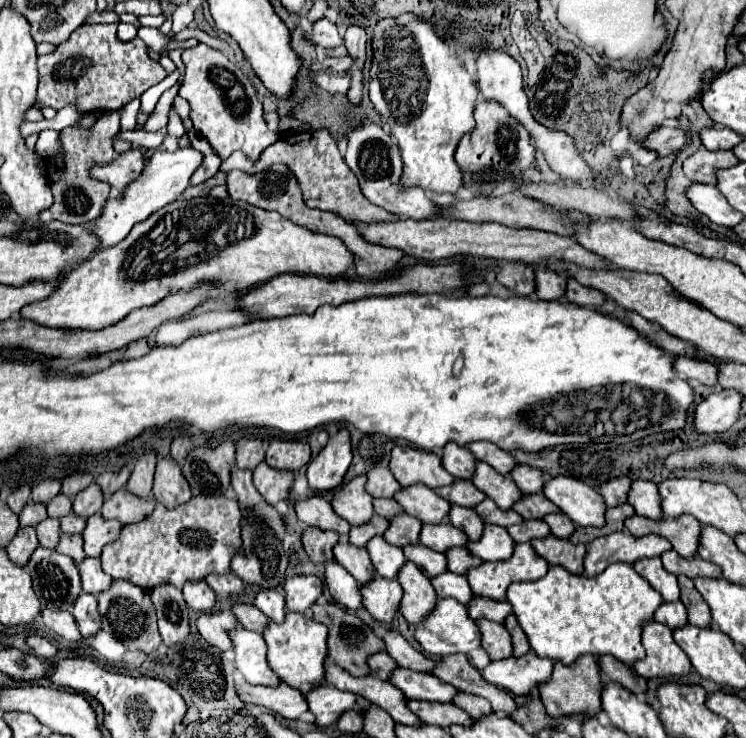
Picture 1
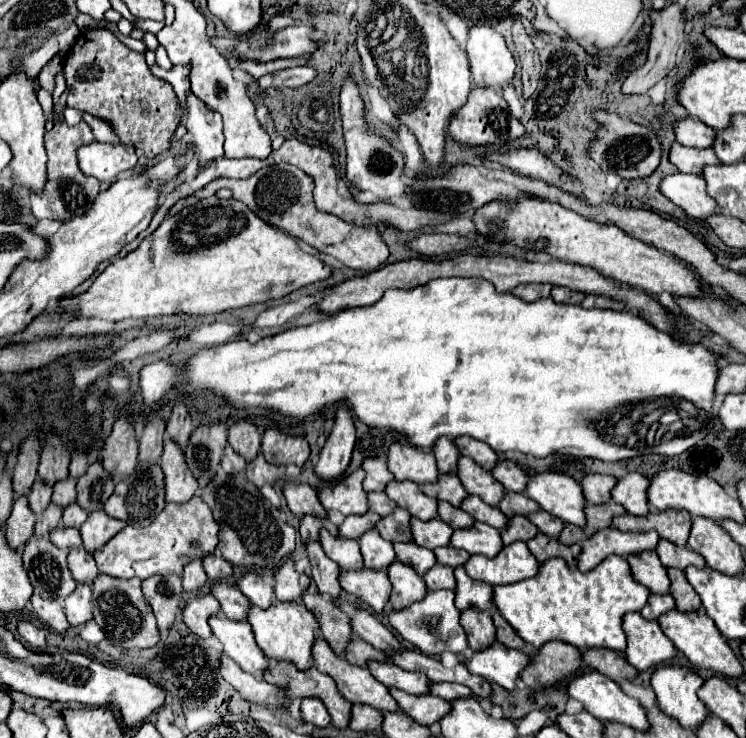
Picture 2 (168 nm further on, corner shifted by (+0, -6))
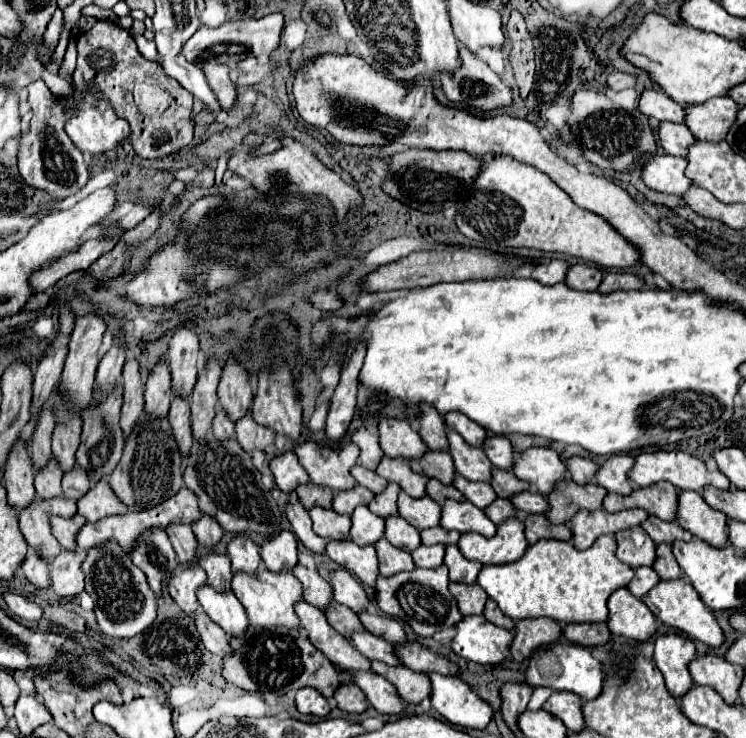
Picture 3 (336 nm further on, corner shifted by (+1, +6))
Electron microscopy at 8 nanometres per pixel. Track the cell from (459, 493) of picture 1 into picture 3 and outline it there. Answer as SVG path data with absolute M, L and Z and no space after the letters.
M429 450L421 456L421 458L411 458L409 460L411 468L419 474L425 474L427 478L437 478L443 484L451 484L453 476L455 476L455 468L453 468L453 460L449 456L449 452L435 452Z

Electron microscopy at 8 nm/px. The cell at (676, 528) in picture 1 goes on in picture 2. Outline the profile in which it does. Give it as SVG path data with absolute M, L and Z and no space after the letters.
M668 510L668 512L638 516L638 518L632 514L624 514L614 518L614 528L622 532L656 530L660 538L670 540L676 546L686 546L692 528L692 518L684 510Z

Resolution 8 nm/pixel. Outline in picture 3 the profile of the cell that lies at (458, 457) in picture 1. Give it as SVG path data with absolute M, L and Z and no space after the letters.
M423 404L423 412L419 412L417 420L419 420L419 434L427 444L427 448L445 450L449 446L445 436L445 420L443 416L439 416L439 412L435 412L435 408L427 408Z

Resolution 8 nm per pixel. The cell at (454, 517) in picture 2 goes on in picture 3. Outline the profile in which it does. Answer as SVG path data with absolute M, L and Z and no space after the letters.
M431 478L429 482L427 482L427 494L429 494L429 498L433 498L433 500L437 500L437 502L443 502L443 500L447 500L447 498L453 498L453 500L457 500L457 502L463 502L465 500L465 496L455 488L455 486L445 486L445 484L441 484L439 480L435 480L435 478Z

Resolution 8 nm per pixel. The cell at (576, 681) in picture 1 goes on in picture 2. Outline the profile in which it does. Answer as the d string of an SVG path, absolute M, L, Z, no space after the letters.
M544 644L544 648L532 652L534 662L520 674L526 686L542 690L544 686L556 686L558 682L574 676L582 666L582 652L570 644Z

